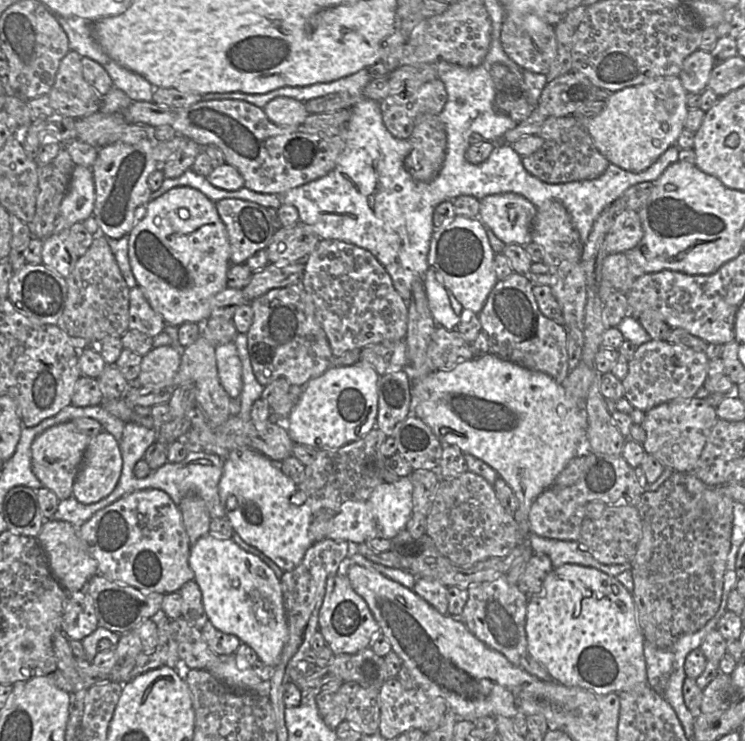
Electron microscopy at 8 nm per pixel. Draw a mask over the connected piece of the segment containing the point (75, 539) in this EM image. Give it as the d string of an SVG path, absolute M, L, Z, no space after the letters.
M48 519L42 524L37 536L49 566L49 569L65 591L79 591L98 573L98 564L80 539L77 529L66 521Z

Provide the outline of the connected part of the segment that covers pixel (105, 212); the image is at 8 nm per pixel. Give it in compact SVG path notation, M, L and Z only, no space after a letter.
M149 136L133 145L115 142L98 149L97 158L91 167L95 185L92 216L105 237L119 239L128 235L136 223L136 209L151 200L148 177L158 168L153 158L153 146L154 141Z

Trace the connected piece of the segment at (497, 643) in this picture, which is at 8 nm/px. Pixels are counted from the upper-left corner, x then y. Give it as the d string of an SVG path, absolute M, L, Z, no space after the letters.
M502 576L471 586L459 619L480 641L502 653L512 664L520 666L521 658L528 654L525 631L528 600L517 585L508 583L506 576Z

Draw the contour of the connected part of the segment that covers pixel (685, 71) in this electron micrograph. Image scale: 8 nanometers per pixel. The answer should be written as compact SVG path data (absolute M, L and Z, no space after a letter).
M697 49L685 58L680 81L688 93L701 94L709 81L712 68L715 66L710 52Z

